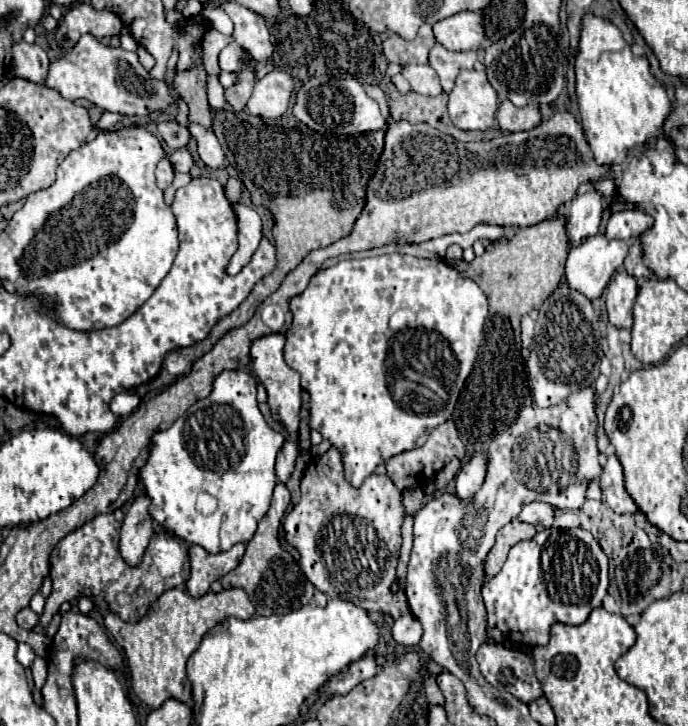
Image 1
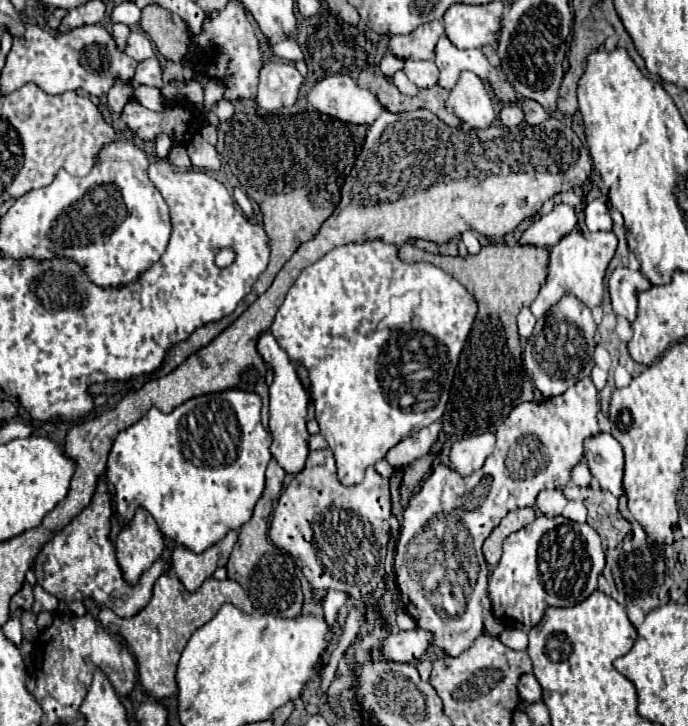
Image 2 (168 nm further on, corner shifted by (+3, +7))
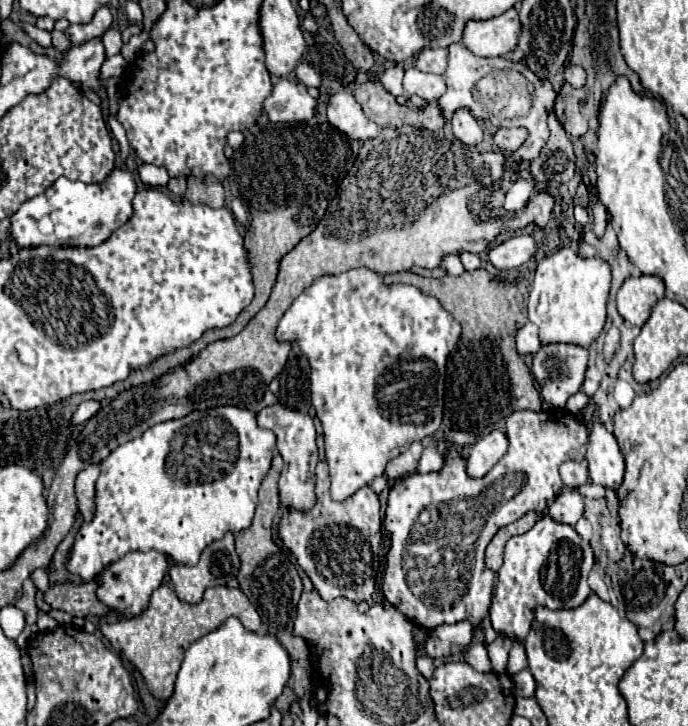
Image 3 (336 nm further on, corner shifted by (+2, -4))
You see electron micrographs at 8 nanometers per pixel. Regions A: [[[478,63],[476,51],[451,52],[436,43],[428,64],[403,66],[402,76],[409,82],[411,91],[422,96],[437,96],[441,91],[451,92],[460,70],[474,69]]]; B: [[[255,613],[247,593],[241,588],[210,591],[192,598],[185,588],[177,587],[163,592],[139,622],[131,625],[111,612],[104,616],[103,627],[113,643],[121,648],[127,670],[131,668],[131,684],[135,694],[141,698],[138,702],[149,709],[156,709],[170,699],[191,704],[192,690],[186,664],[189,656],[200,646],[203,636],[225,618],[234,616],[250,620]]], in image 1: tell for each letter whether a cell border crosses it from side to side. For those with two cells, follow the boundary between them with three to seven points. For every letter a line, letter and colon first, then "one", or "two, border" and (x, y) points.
A: two, border (428, 64), (438, 76), (442, 90)
B: one

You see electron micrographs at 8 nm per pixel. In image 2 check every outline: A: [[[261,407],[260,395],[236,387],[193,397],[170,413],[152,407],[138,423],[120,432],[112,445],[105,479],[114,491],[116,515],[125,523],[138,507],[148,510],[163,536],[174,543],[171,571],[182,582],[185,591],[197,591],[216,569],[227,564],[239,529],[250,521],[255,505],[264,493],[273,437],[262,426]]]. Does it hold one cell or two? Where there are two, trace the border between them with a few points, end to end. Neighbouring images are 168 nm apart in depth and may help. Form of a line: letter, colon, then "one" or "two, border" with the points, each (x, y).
A: two, border (238, 532), (231, 529), (201, 552), (194, 552), (180, 543), (174, 545)

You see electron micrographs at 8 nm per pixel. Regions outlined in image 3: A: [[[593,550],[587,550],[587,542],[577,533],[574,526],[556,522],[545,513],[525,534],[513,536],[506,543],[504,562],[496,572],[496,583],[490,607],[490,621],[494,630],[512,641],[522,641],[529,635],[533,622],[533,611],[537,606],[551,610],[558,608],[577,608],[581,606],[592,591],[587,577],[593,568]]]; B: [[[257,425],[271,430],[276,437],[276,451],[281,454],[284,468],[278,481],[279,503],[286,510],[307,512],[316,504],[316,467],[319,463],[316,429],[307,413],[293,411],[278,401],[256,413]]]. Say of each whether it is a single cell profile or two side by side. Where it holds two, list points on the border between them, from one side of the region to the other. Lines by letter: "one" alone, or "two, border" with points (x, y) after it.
A: one
B: one

